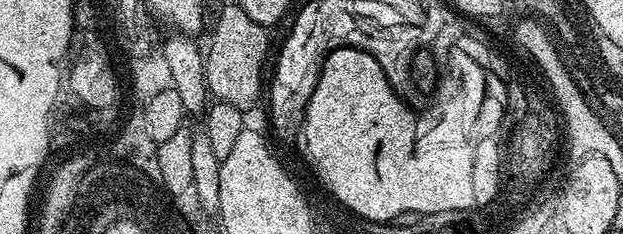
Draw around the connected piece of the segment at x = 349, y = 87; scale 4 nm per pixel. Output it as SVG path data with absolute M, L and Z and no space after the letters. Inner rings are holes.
M339 48L324 59L324 65L318 78L318 86L314 86L314 94L308 103L302 145L308 151L312 164L324 184L336 195L337 205L349 208L356 218L372 218L372 208L384 208L384 200L376 200L380 192L376 192L376 184L384 184L384 176L376 176L376 172L384 172L384 164L376 164L372 160L372 144L412 144L412 123L409 120L416 114L401 97L391 88L382 66L371 51L363 48Z

